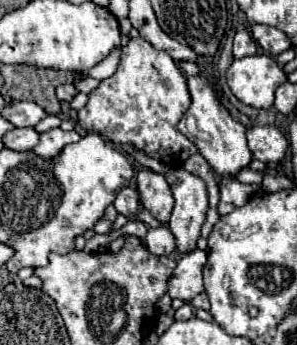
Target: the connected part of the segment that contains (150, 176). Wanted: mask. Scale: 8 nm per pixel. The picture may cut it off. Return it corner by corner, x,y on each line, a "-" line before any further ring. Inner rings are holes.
141,170
137,176
137,190
141,194
143,206
159,220
169,222
171,210
173,210
173,196
169,190
169,184
163,174

